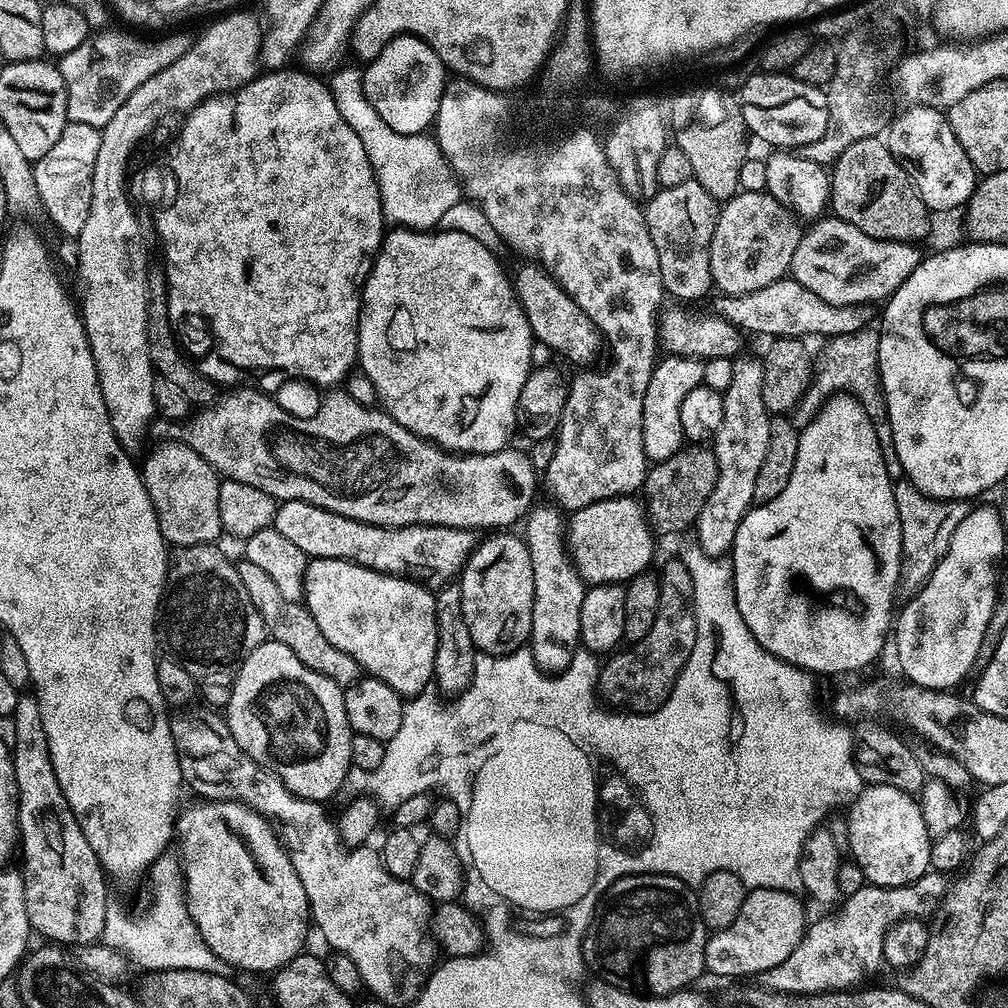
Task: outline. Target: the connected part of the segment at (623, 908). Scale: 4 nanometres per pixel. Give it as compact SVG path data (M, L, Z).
M649 872L638 876L622 876L615 880L604 895L600 898L600 903L596 905L596 913L592 915L592 921L588 924L588 933L584 935L584 964L592 967L599 979L610 982L619 988L627 988L631 991L650 996L668 996L672 992L679 992L687 989L700 975L705 975L704 967L704 947L708 941L710 929L704 924L704 919L700 913L700 901L697 893L687 884L683 884L678 878L673 876L663 876Z

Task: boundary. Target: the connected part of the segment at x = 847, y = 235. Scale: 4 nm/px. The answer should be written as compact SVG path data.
M817 219L812 224L813 228L801 235L790 269L791 279L806 286L806 290L818 294L822 302L830 302L834 306L850 306L875 305L876 300L887 301L920 265L921 253L916 253L912 244L903 244L900 240L870 238L870 234L862 234L862 230L850 222L824 219Z

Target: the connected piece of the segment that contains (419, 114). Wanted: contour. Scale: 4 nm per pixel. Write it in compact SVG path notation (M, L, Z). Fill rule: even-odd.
M395 36L363 69L366 102L378 110L378 118L398 134L418 136L433 127L444 93L446 69L434 50L417 36Z

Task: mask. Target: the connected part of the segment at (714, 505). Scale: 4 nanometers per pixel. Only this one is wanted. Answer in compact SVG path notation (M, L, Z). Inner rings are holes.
M737 355L733 359L734 375L730 386L726 386L722 393L722 426L718 426L714 437L717 484L694 525L700 538L699 549L717 558L731 553L734 534L738 534L742 518L753 507L754 478L758 478L762 458L766 458L766 446L770 446L770 413L766 410L766 402L762 402L764 362L759 355L744 355Z

